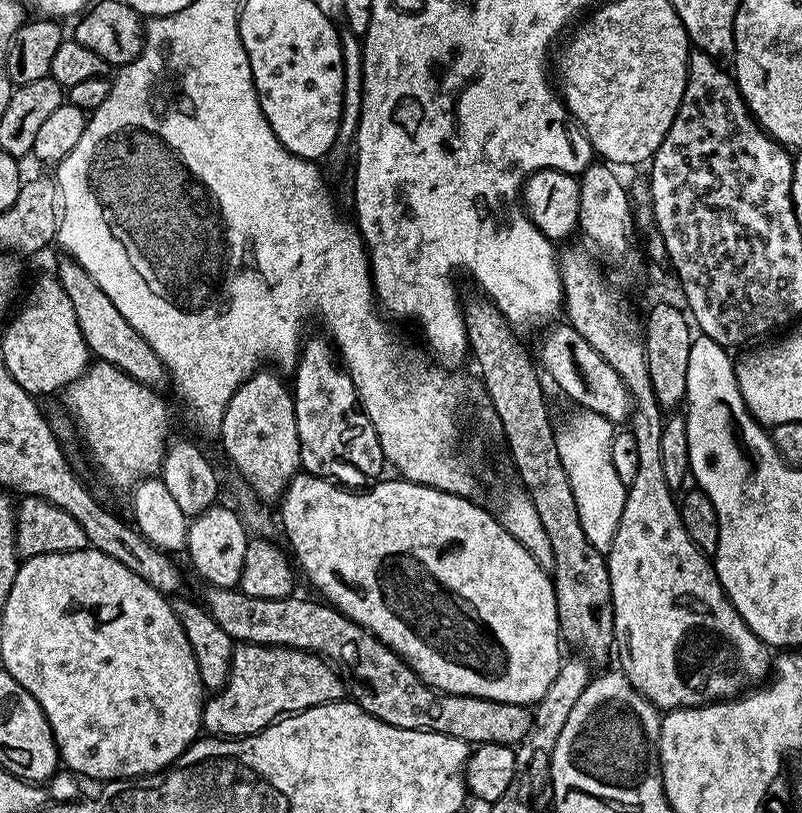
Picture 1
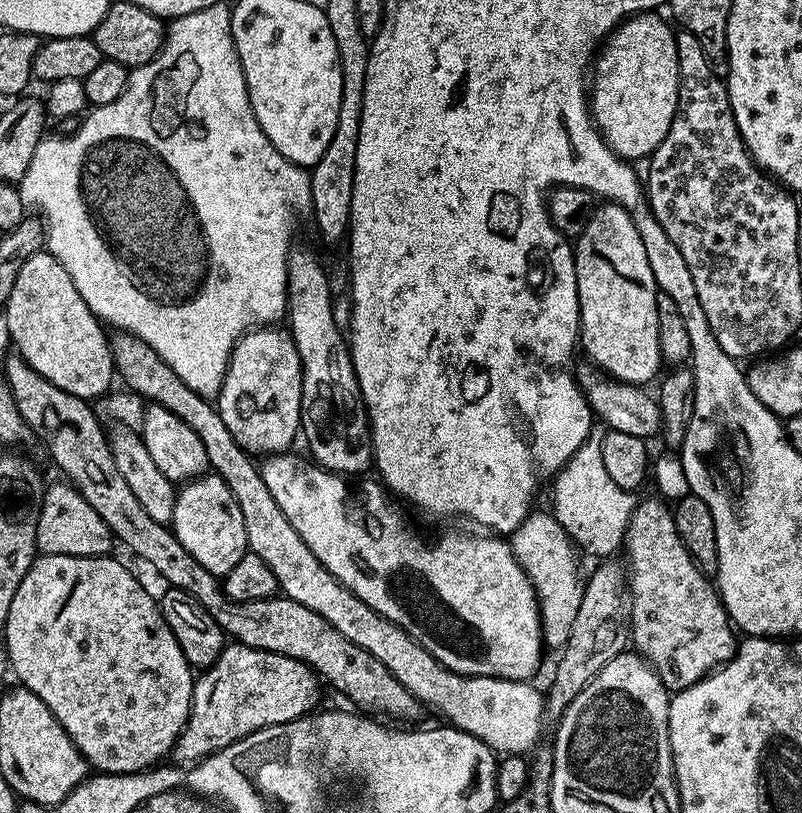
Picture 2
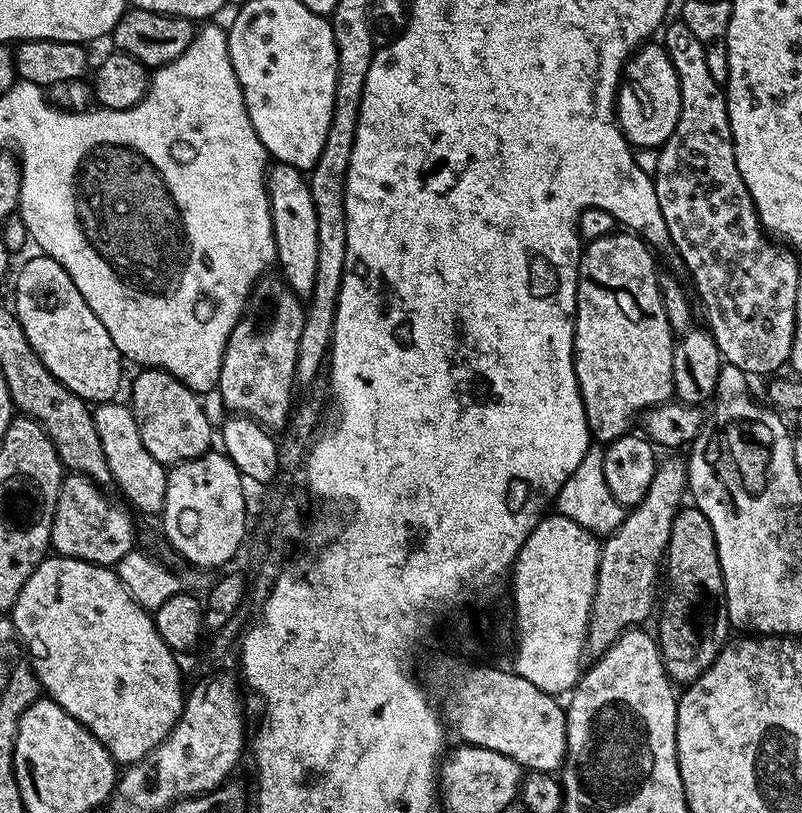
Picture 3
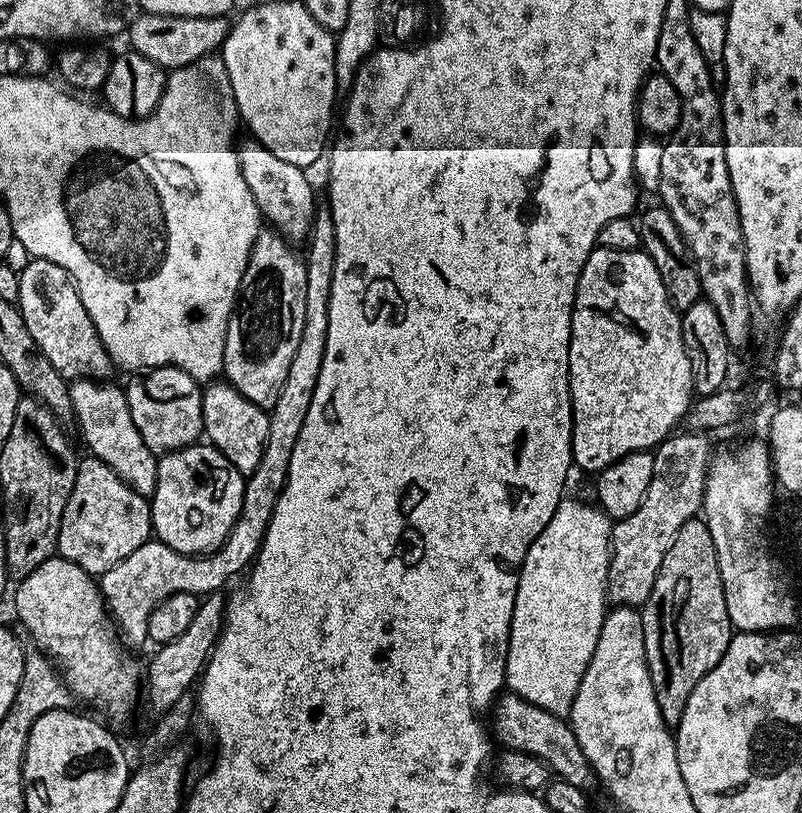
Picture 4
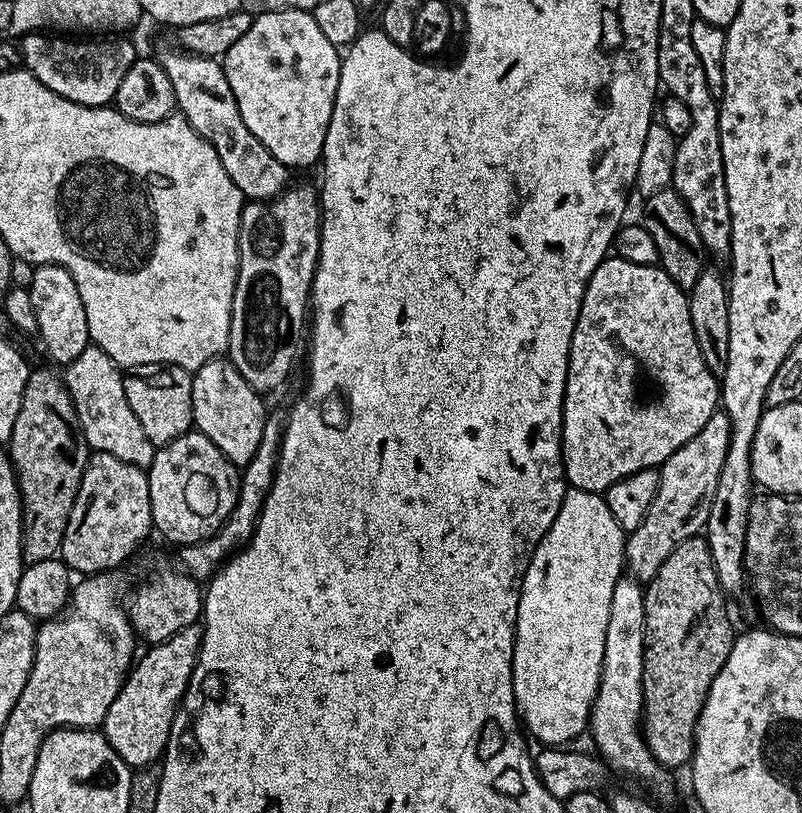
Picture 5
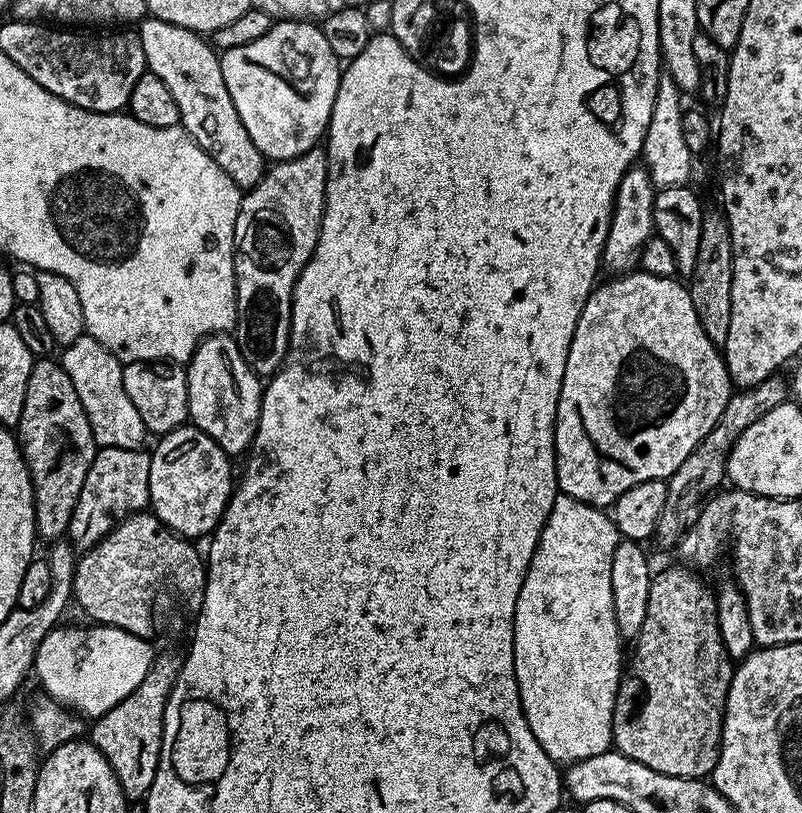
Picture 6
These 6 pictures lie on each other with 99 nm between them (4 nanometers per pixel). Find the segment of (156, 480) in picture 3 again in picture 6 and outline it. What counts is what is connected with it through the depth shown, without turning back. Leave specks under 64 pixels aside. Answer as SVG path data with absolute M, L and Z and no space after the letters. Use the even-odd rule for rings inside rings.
M83 334L70 342L67 347L59 353L58 363L64 367L66 374L70 374L70 382L74 382L74 390L78 390L78 399L82 402L82 410L86 410L86 418L90 418L90 430L94 434L94 442L100 448L138 448L145 442L146 429L139 416L138 410L134 410L134 402L130 402L130 394L126 394L126 386L122 386L122 374L124 364L102 342L94 337Z

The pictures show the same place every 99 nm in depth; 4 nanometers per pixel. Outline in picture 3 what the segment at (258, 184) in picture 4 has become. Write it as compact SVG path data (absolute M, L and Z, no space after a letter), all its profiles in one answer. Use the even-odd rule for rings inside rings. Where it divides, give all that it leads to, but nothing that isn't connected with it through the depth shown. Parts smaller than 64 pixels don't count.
M273 163L266 172L270 218L276 243L276 264L282 279L301 298L311 296L314 290L314 274L318 271L318 214L314 214L314 198L305 173L289 164Z

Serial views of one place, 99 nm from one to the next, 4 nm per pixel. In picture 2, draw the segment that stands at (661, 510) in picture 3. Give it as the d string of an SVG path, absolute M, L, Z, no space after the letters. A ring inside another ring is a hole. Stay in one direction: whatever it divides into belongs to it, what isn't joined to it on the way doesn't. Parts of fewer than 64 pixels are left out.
M608 558L592 572L592 577L587 577L584 584L584 597L578 606L578 615L574 618L574 626L570 626L570 638L565 642L563 648L559 649L560 661L556 664L556 673L552 676L552 685L546 688L546 712L549 717L559 718L563 716L565 710L590 686L590 682L614 658L618 658L620 652L625 651L630 644L630 593L628 590L628 578L626 568L623 563L619 564L619 559Z

